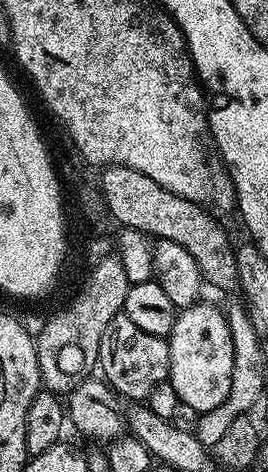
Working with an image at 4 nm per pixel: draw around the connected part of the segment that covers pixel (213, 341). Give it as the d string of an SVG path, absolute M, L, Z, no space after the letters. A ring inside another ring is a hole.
M199 303L189 305L181 310L172 327L170 342L170 375L168 380L172 387L176 387L176 395L183 406L195 409L195 414L212 411L226 401L232 387L232 367L234 366L234 347L232 345L232 331L226 322L226 314L214 305Z

